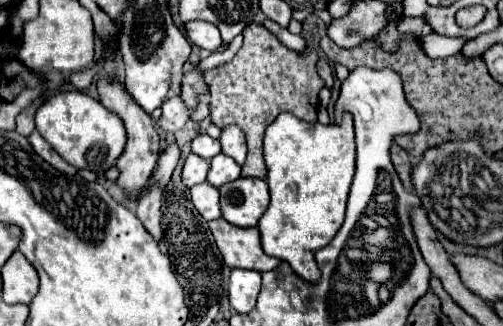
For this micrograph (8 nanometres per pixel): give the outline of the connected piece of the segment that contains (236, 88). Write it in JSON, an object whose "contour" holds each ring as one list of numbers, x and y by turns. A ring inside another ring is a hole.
{"contour":[[251,22,243,30,243,46,237,50,235,58,203,74,211,96,211,122,219,128,237,124,247,136,249,154,241,168,241,176,261,180,267,178,263,160,263,132,281,112,291,112,305,122,317,120,319,90,323,88,323,80,315,70,317,50,313,47,314,35,310,31,303,31,302,36,306,42,305,49,295,52,283,46,263,24]]}

